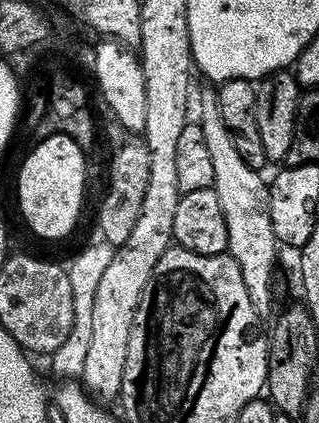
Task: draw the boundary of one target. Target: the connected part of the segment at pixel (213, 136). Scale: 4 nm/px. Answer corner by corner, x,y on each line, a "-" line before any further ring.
214,91
200,94
197,122
201,130
205,130
205,147
213,162
214,190
221,202
221,214
225,214
225,226
229,226
227,252
241,270
245,290
249,290
249,302
253,302
253,310
257,310
260,317
270,317
271,279
275,276
275,248
277,249
273,222
269,218
271,189
268,181
259,177
262,176
260,169
249,167
245,158
237,154
237,146
233,146
233,138
221,118
219,101

